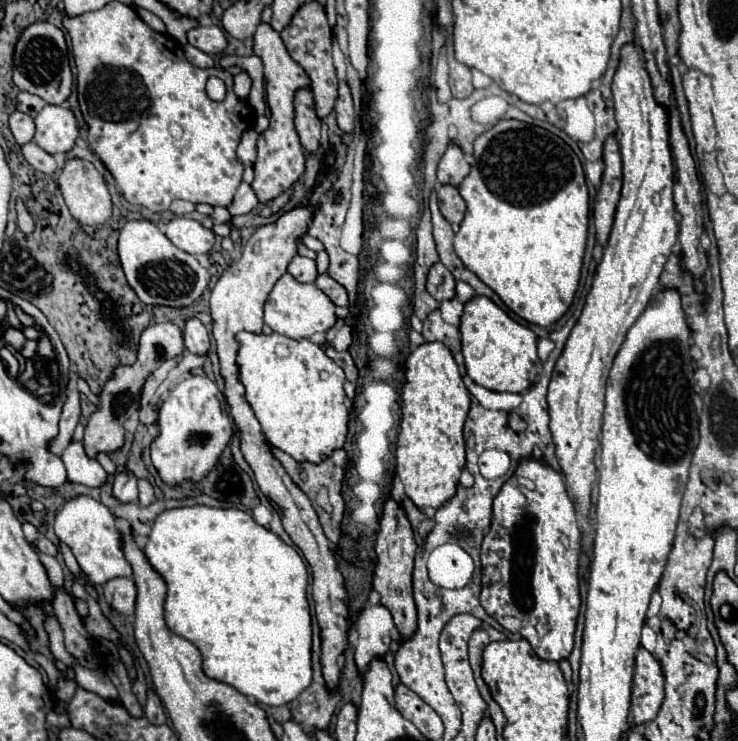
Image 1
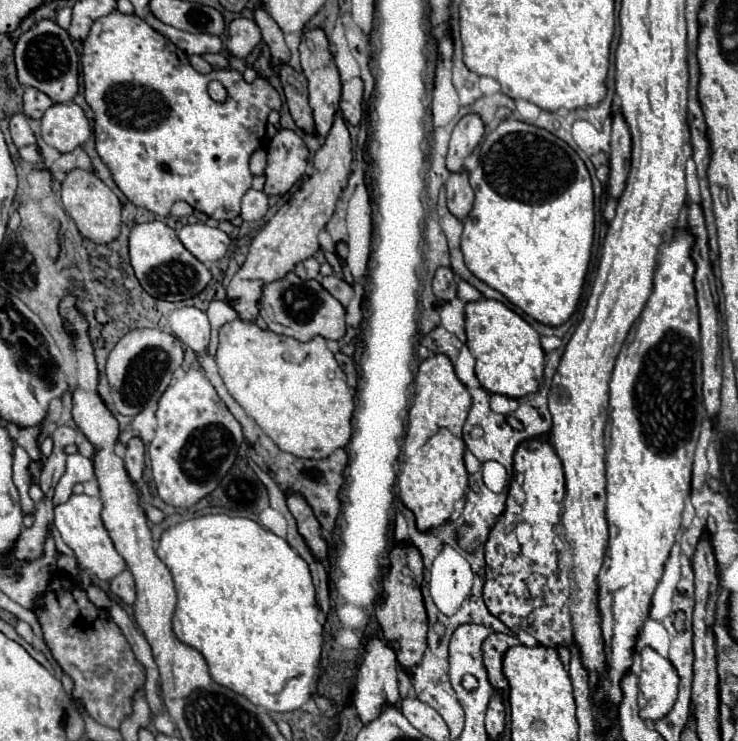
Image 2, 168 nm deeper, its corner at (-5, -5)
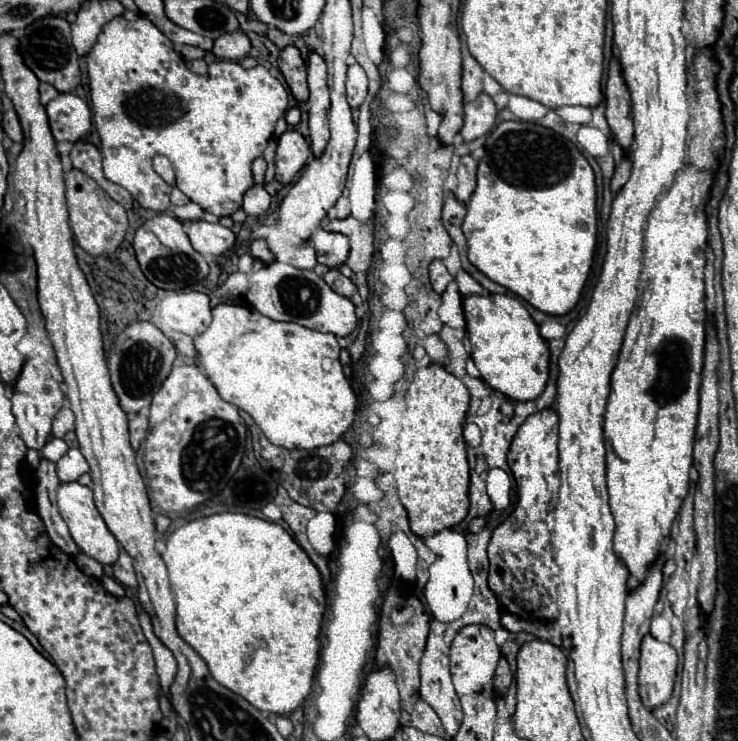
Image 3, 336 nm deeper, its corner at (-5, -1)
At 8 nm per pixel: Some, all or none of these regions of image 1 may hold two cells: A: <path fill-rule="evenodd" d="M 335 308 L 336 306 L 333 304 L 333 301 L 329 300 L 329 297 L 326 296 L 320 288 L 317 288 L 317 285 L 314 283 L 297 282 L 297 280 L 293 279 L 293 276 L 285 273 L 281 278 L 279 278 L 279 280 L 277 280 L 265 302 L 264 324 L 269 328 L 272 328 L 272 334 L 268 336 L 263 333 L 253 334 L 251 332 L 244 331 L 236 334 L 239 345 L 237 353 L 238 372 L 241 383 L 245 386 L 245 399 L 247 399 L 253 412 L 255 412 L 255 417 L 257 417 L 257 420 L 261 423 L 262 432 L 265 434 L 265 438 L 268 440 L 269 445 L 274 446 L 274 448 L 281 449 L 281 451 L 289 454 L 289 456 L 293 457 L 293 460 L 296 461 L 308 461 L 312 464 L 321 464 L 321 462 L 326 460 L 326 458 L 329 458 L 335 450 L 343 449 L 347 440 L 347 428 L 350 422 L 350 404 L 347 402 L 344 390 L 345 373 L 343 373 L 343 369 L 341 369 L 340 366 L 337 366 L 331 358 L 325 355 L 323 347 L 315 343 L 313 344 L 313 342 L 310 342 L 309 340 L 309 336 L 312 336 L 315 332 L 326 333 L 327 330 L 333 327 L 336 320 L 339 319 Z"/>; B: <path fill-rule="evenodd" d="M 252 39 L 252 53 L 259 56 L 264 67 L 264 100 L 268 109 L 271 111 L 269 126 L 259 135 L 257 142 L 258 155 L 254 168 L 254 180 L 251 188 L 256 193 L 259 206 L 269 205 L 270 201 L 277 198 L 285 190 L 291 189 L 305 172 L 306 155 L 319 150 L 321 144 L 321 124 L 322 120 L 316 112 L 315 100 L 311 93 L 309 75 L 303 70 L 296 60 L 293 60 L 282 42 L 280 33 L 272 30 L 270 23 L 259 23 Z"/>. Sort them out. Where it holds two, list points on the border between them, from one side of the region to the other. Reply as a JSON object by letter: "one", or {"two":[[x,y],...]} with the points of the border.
{"A":{"two":[[273,332],[287,335],[294,339],[304,337],[308,339]]},"B":{"two":[[309,89],[299,88],[293,94],[293,122],[305,152]]}}

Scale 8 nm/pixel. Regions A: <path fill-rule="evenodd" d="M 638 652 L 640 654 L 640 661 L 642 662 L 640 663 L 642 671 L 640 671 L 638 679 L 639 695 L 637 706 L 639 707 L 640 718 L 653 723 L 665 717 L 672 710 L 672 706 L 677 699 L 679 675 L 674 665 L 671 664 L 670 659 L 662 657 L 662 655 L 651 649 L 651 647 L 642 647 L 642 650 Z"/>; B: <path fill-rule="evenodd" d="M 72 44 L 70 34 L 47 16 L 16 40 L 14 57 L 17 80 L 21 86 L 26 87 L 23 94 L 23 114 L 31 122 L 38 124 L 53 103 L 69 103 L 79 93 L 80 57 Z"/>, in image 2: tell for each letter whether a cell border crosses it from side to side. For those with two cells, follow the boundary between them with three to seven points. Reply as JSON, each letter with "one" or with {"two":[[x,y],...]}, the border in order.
{"A":"one","B":{"two":[[26,87],[28,85],[34,86],[53,102]]}}

